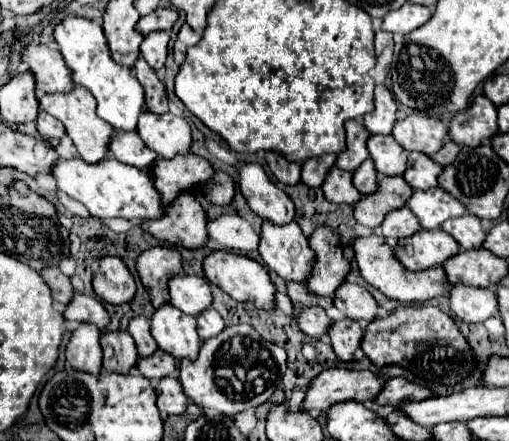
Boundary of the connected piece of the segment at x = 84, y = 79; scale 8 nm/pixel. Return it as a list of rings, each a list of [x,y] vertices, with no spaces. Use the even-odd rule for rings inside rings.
[[[65,16],[53,30],[55,42],[65,58],[71,78],[77,86],[85,86],[97,100],[97,116],[109,122],[115,130],[135,130],[137,118],[145,106],[143,86],[131,74],[131,68],[117,64],[105,42],[103,28],[83,16]]]

